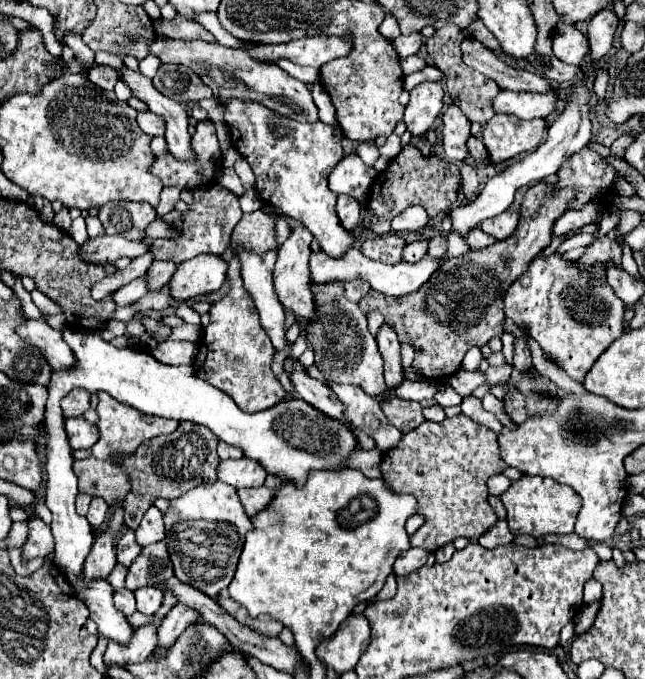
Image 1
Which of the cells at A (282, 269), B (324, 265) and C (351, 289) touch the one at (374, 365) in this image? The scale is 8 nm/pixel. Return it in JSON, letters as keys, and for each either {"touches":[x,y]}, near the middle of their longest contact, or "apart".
{"A":{"touches":[315,303]},"B":{"touches":[327,283]},"C":{"touches":[346,297]}}

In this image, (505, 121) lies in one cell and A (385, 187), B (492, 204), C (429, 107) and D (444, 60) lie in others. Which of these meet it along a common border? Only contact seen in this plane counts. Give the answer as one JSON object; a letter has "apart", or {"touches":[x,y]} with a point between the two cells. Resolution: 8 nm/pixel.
{"A":"apart","B":{"touches":[541,140]},"C":"apart","D":{"touches":[489,120]}}

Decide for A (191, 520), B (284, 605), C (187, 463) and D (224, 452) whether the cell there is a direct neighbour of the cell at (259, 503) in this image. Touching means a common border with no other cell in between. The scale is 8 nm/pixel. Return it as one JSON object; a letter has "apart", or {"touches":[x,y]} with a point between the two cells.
{"A":{"touches":[243,505]},"B":{"touches":[268,505]},"C":"apart","D":"apart"}

